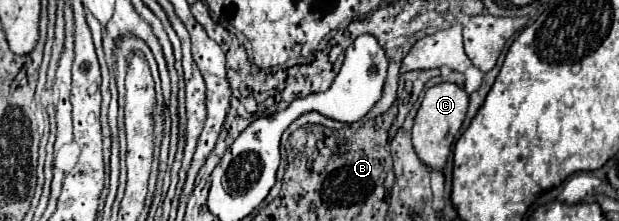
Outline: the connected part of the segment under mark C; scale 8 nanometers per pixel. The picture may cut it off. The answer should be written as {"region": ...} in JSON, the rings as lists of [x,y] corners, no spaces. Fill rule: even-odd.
{"region":[[[440,83],[440,85],[434,85],[426,91],[424,101],[422,101],[422,105],[416,113],[416,119],[414,119],[412,145],[414,145],[418,159],[422,159],[422,163],[426,163],[428,171],[444,171],[446,159],[452,151],[454,137],[466,117],[466,109],[468,109],[468,95],[458,85]]]}

